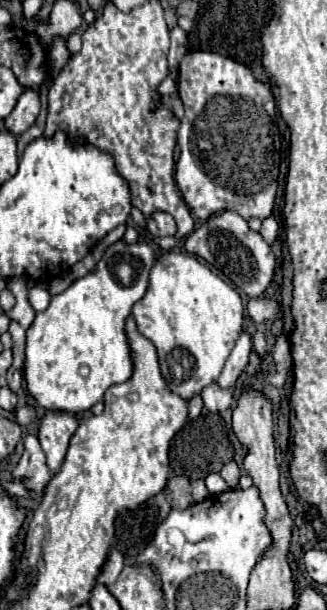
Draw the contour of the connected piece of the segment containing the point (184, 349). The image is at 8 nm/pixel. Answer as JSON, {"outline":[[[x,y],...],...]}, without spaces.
{"outline":[[[169,250],[153,264],[147,292],[135,302],[133,316],[137,330],[157,348],[167,386],[177,396],[191,400],[221,374],[243,328],[243,302],[233,287],[213,274],[198,257],[183,250]]]}

